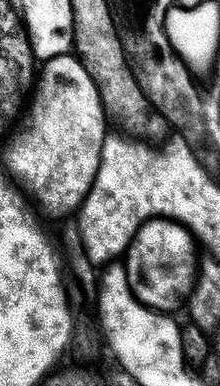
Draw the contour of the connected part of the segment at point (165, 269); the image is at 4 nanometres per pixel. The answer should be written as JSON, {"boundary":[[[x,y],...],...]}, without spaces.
{"boundary":[[[159,219],[150,221],[142,226],[142,230],[134,237],[134,243],[128,250],[128,258],[125,262],[127,277],[130,280],[130,288],[134,291],[150,289],[155,285],[158,293],[150,293],[144,298],[145,304],[154,311],[170,311],[174,305],[174,296],[177,295],[177,285],[182,285],[184,294],[190,295],[195,286],[199,274],[200,254],[194,250],[195,238],[185,225],[177,223],[174,219]]]}

